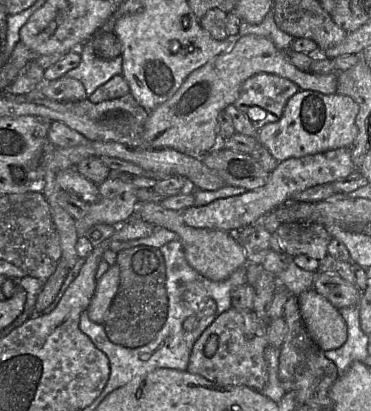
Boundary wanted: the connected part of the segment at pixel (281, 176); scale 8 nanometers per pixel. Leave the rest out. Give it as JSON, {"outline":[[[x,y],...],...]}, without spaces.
{"outline":[[[338,148],[300,158],[288,158],[278,163],[264,186],[247,190],[240,195],[217,199],[203,206],[189,207],[182,211],[183,220],[186,225],[195,228],[236,232],[261,221],[286,201],[292,201],[291,196],[294,193],[319,184],[332,183],[348,176],[355,169],[350,148]]]}

